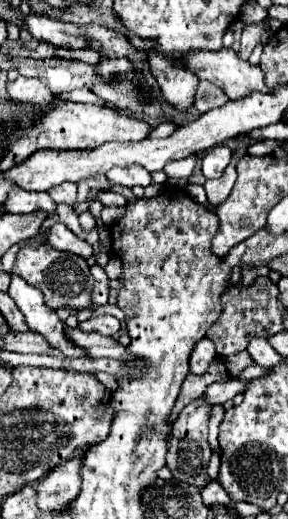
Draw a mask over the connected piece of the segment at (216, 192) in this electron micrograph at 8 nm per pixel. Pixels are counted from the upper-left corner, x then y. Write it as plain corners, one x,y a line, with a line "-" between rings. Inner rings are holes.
244,146
236,148
232,152
232,160
230,160
228,168
224,170
224,174
220,178
216,178
216,180
206,180
204,188
206,188
206,194
208,194
208,202
212,206
218,206
230,194
230,190
232,190
232,186
236,182
236,164
238,164
238,160
242,156
246,156
246,152
248,152
248,148
244,148

